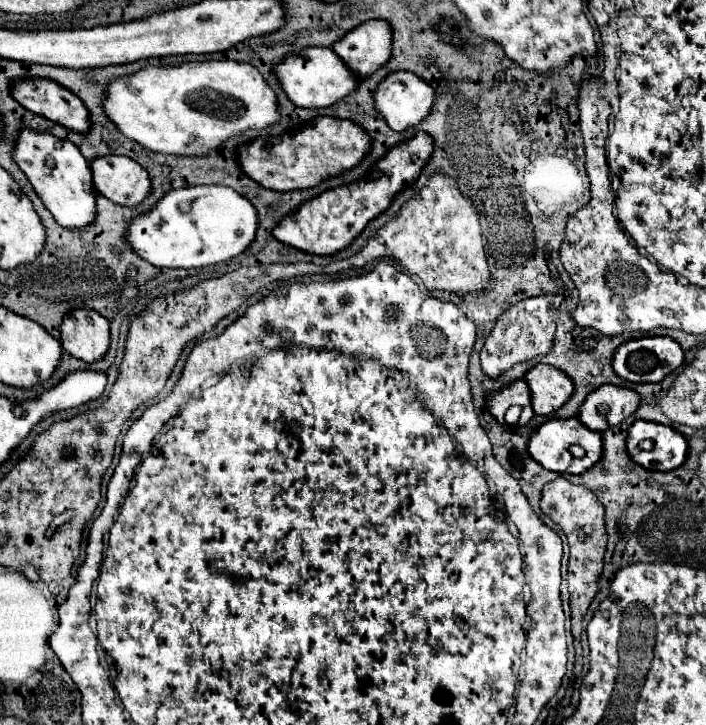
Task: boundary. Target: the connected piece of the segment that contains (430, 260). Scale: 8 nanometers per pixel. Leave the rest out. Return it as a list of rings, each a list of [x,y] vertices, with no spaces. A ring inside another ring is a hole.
[[[442,172],[430,176],[426,186],[402,204],[396,218],[370,236],[366,248],[362,246],[358,254],[348,258],[346,266],[364,266],[366,262],[390,258],[406,272],[420,276],[428,290],[446,290],[464,296],[466,292],[486,290],[492,284],[480,236],[478,210],[462,196],[458,184]]]

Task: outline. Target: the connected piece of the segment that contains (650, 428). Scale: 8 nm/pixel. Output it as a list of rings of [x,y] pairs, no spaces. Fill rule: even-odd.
[[[636,420],[626,436],[626,452],[630,452],[630,458],[638,466],[646,470],[666,472],[678,468],[686,460],[688,442],[670,426]],[[642,440],[650,440],[654,444],[652,450],[642,450]]]

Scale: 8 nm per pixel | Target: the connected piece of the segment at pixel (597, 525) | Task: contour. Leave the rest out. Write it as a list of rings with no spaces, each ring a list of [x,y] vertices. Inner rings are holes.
[[[556,478],[542,490],[540,508],[546,516],[556,522],[568,538],[570,544],[570,564],[568,564],[568,592],[572,608],[572,634],[580,636],[582,618],[588,612],[590,602],[598,594],[598,578],[602,574],[602,558],[606,552],[606,528],[604,528],[604,506],[596,496],[584,488],[570,484],[564,478]]]

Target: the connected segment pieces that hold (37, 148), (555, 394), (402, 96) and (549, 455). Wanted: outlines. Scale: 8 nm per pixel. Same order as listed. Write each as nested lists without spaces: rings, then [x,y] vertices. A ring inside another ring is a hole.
[[[22,128],[16,138],[16,146],[12,150],[12,160],[26,174],[36,194],[40,196],[40,200],[52,212],[52,216],[56,218],[60,226],[82,228],[94,222],[96,194],[92,186],[92,176],[90,176],[90,164],[70,140],[60,140],[52,136],[50,132]],[[46,156],[52,156],[56,160],[56,168],[50,170],[44,166]]]
[[[536,364],[524,374],[524,380],[532,394],[534,414],[550,414],[558,410],[574,392],[572,380],[554,366]]]
[[[392,72],[390,76],[386,76],[386,80],[382,80],[382,84],[378,84],[374,92],[374,104],[378,108],[378,114],[384,116],[386,124],[392,130],[402,132],[410,126],[416,126],[420,120],[428,116],[434,104],[434,88],[426,84],[422,78],[414,76],[412,72]]]
[[[578,418],[548,420],[538,430],[534,430],[534,436],[530,436],[528,452],[530,452],[530,458],[534,458],[546,470],[560,472],[560,474],[582,474],[584,470],[588,470],[590,466],[594,466],[600,460],[600,456],[602,456],[602,434],[588,430],[586,426],[580,424]],[[570,444],[580,444],[586,450],[586,456],[578,460],[572,454],[568,454],[566,446],[570,446]]]

